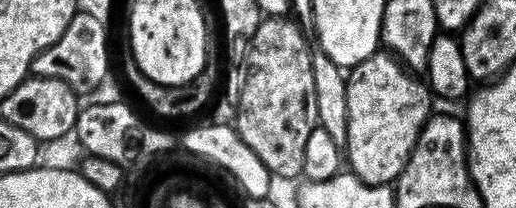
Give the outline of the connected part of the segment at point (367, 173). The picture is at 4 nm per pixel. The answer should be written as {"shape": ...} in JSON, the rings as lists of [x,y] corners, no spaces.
{"shape":[[[385,49],[376,50],[366,60],[349,68],[344,159],[360,181],[375,187],[390,185],[397,180],[406,168],[418,134],[432,114],[430,99],[432,92],[429,86],[407,71]]]}

